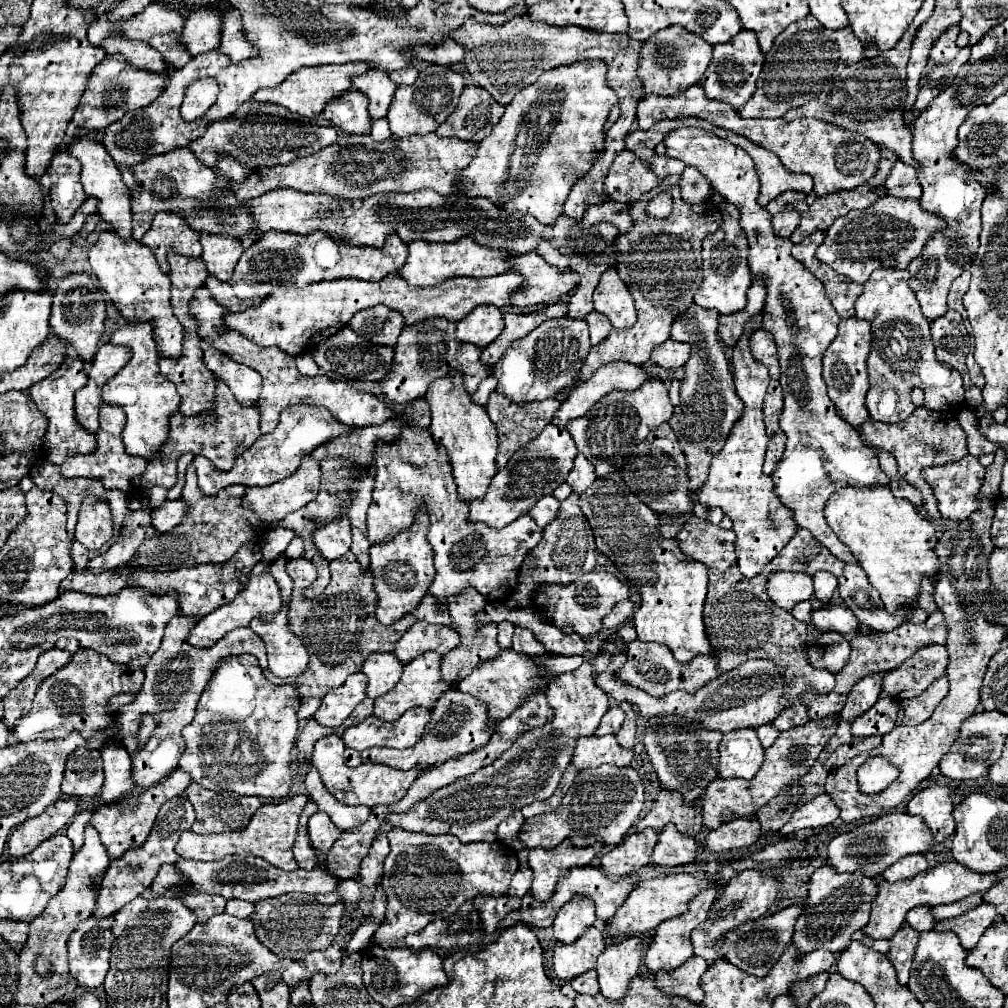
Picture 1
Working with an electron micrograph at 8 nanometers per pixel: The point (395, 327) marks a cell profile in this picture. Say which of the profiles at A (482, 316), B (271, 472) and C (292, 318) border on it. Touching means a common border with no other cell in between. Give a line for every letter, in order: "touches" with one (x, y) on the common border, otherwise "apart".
A: apart
B: apart
C: touches (378, 304)

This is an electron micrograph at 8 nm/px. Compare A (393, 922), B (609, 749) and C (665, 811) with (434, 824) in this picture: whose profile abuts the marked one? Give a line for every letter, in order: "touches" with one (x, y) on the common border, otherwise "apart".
A: touches (445, 833)
B: touches (576, 744)
C: apart

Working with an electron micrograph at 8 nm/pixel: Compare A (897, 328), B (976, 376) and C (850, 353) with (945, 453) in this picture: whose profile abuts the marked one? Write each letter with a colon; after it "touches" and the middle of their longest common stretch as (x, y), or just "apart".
A: touches (894, 422)
B: apart
C: touches (864, 422)

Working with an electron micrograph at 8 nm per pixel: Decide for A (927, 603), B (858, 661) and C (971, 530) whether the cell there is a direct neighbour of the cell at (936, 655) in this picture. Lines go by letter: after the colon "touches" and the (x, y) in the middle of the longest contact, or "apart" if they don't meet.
A: apart
B: touches (914, 654)
C: touches (948, 660)

